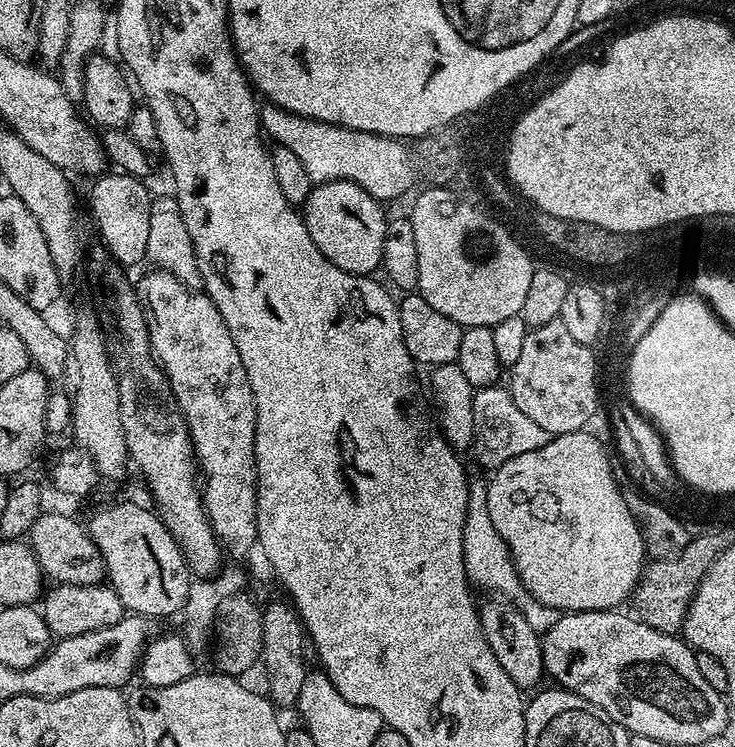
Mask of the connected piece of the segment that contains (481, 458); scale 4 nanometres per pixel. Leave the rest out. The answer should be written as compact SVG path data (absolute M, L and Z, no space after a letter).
M500 384L488 385L477 389L472 395L472 442L471 449L477 462L494 470L503 462L532 450L536 440L536 428L540 426L531 421L519 410L511 391Z

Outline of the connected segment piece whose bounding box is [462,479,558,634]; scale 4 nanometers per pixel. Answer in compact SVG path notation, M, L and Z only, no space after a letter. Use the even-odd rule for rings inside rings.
M473 479L468 485L468 513L462 534L462 554L469 585L477 589L485 588L488 594L495 594L497 597L514 602L537 634L543 634L550 626L554 626L558 618L557 609L546 606L528 595L520 583L520 575L516 572L507 542L502 538L502 534L498 534L498 530L494 530L490 511L490 492L485 481L483 484L482 481Z

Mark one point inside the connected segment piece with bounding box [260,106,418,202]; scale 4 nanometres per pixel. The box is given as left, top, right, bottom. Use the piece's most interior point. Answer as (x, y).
(379, 164)

